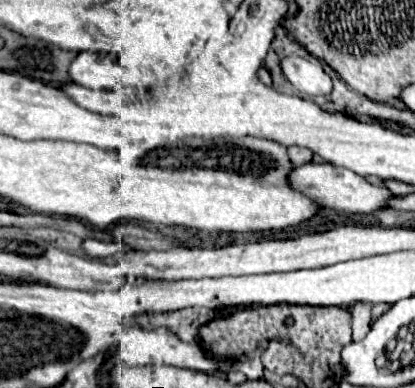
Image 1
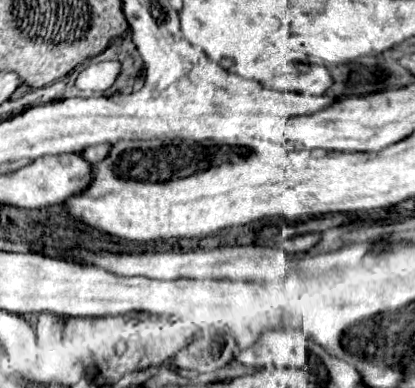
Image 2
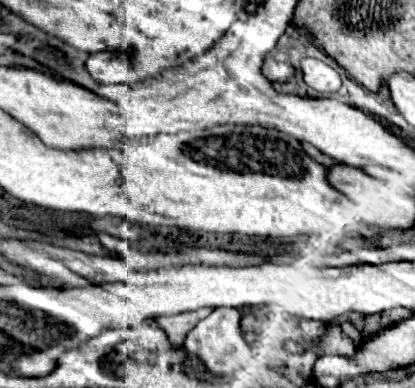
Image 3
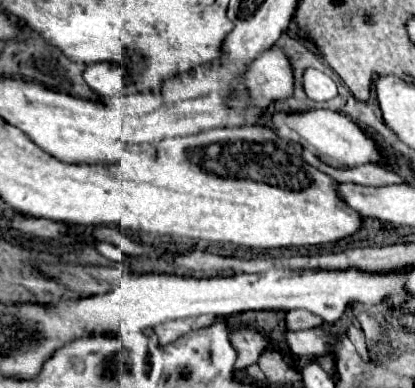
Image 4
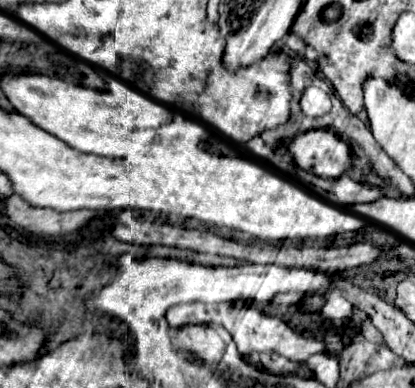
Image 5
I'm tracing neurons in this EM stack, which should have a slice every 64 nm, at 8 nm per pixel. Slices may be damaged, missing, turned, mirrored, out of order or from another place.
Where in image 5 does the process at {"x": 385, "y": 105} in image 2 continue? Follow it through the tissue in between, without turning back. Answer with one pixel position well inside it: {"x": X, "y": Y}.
{"x": 93, "y": 121}

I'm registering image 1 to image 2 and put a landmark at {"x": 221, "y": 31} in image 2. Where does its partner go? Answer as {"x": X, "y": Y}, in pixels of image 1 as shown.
{"x": 186, "y": 29}

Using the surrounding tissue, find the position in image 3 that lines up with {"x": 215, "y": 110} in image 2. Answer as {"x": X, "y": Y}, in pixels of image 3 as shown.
{"x": 195, "y": 103}

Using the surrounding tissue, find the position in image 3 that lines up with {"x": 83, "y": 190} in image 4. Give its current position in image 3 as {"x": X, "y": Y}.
{"x": 89, "y": 183}

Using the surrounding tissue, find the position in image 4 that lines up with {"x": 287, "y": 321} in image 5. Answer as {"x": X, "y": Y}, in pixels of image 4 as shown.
{"x": 282, "y": 331}

